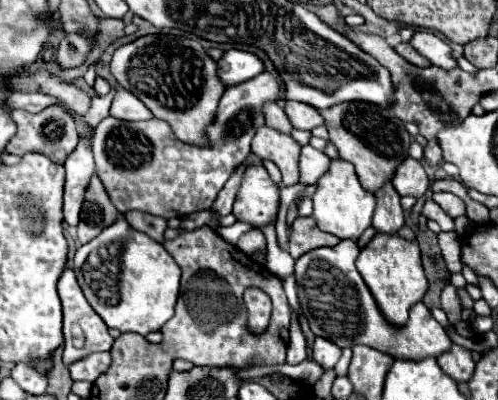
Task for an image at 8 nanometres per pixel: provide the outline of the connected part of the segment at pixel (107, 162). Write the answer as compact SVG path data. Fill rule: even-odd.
M265 71L237 87L229 87L219 101L217 119L205 129L207 143L211 145L203 147L181 143L161 119L133 123L115 117L103 119L93 131L93 155L97 175L107 189L111 203L121 213L137 209L165 219L209 209L229 175L251 153L251 139L265 123L261 111L263 103L277 101L279 97L281 83L273 71Z

